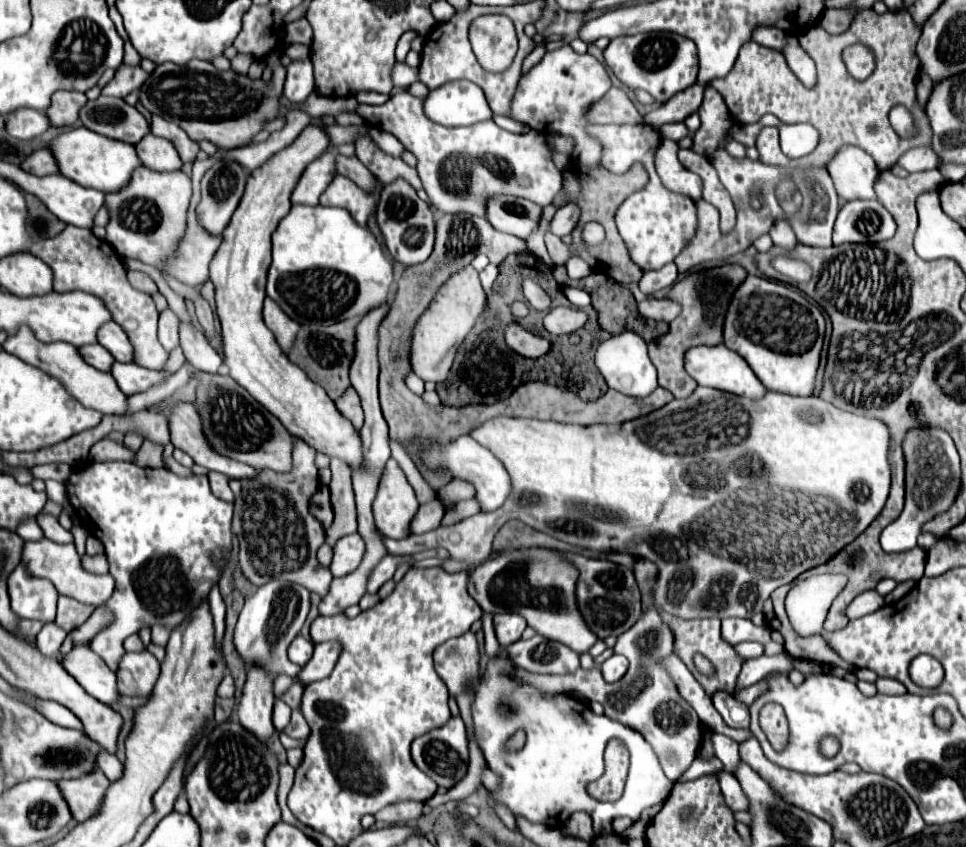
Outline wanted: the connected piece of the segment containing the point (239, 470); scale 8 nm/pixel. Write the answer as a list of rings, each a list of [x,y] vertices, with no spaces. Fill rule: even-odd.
[[[179,403],[175,407],[167,407],[161,411],[167,415],[171,423],[171,441],[175,447],[181,447],[185,453],[193,457],[197,465],[207,467],[209,471],[225,473],[229,479],[247,481],[255,479],[259,469],[239,463],[235,459],[227,459],[225,455],[219,455],[211,443],[207,443],[207,437],[203,435],[203,425],[199,423],[199,413],[195,405],[191,403]]]

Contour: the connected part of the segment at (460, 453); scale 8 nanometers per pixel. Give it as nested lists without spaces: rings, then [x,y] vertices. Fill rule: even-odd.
[[[469,435],[457,437],[449,445],[431,445],[427,451],[423,451],[421,457],[429,467],[447,467],[453,477],[471,481],[477,489],[481,511],[499,509],[505,503],[507,495],[511,493],[511,477],[507,475],[507,469],[503,467],[503,463],[499,463],[499,459],[495,459],[495,455],[487,451],[487,447],[481,447],[479,443],[475,443],[475,439],[471,439]]]

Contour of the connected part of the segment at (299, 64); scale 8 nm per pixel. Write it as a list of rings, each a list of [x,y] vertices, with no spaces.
[[[311,59],[293,61],[287,65],[287,81],[283,95],[287,99],[293,99],[295,105],[301,105],[307,101],[307,97],[313,91],[313,63]]]

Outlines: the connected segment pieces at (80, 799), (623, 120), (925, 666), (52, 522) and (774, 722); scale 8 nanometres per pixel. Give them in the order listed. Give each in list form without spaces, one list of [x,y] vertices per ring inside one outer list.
[[[101,771],[89,773],[83,779],[59,781],[59,789],[63,791],[63,797],[67,799],[77,823],[83,823],[97,815],[103,803],[103,793],[107,793],[107,785],[111,785],[111,781]]]
[[[613,87],[599,103],[595,103],[587,117],[591,123],[615,123],[615,125],[643,125],[645,123],[635,103],[627,97],[625,91],[617,87]]]
[[[925,655],[915,659],[915,675],[911,679],[921,687],[937,687],[943,681],[943,667],[937,659]]]
[[[41,513],[41,515],[37,515],[37,523],[43,529],[43,533],[45,533],[47,539],[51,539],[55,543],[73,543],[71,531],[63,529],[55,517]]]
[[[767,703],[759,713],[761,729],[765,731],[771,747],[775,751],[783,751],[789,741],[789,725],[783,707],[775,703]]]

